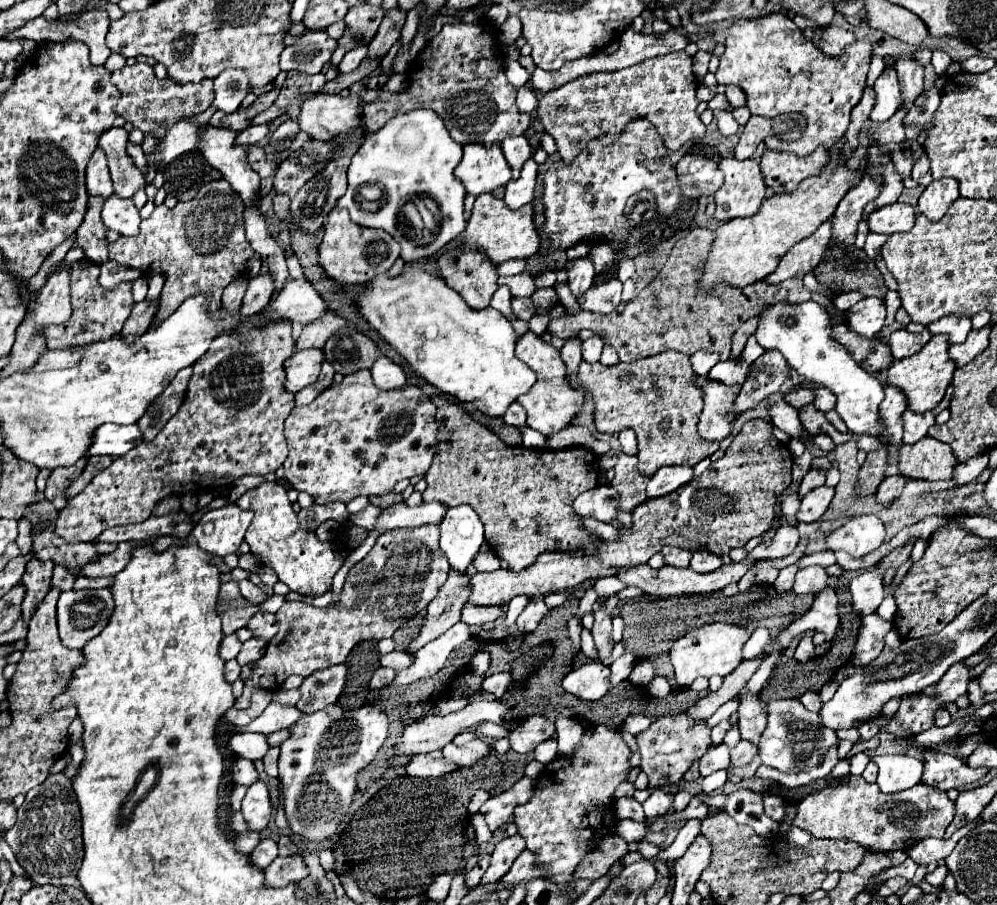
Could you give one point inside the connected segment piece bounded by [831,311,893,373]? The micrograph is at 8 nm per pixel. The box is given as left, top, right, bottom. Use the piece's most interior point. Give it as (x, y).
(874, 355)

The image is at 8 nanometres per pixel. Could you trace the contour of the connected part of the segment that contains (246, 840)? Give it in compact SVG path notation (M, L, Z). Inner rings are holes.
M245 831L245 833L241 833L241 835L235 839L235 847L237 847L241 853L249 855L249 853L259 845L259 841L261 841L261 835L259 835L257 831Z

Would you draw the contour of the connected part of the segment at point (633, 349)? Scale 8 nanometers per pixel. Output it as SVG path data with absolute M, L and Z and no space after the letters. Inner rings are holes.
M701 227L689 229L689 233L675 243L661 273L645 289L641 289L639 295L631 299L621 313L615 311L609 315L597 315L591 311L579 311L577 315L566 314L551 319L551 335L566 340L577 335L581 329L601 333L605 335L603 341L613 345L619 353L619 359L625 363L663 353L667 349L679 351L683 355L693 355L697 351L715 351L725 361L729 359L731 351L731 335L747 319L761 315L767 305L779 301L803 303L811 299L811 293L803 287L803 281L795 277L779 285L767 285L759 281L741 291L733 291L733 287L721 287L713 291L713 295L705 295L705 291L697 287L697 277L701 275L701 267L705 255L709 253L711 241L713 231Z

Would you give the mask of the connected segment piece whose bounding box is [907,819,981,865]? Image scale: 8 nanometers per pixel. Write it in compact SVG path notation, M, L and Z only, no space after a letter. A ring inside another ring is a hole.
M979 819L973 821L969 827L961 827L959 831L955 831L949 839L923 839L919 843L915 843L911 849L909 849L909 857L919 863L919 865L929 865L929 863L937 863L941 859L945 859L957 845L957 841L961 837L965 837L969 833L969 829L973 829L977 823L981 823Z

